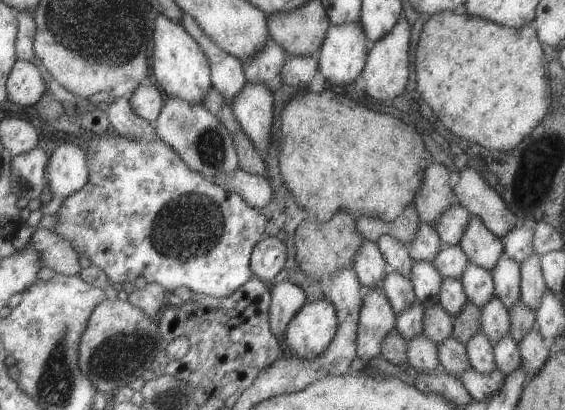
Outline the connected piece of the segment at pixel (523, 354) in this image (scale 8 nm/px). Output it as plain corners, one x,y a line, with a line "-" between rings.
533,326
518,341
519,357
527,379
532,377
532,375
536,375
540,371
540,367
544,365
544,361
548,359
548,350
544,347
542,340
543,338
540,335
540,331
538,331
538,327

